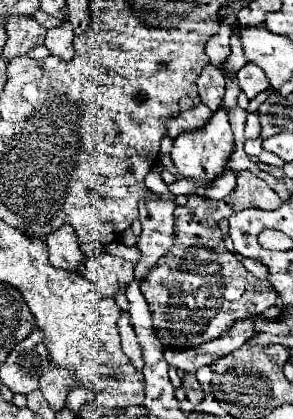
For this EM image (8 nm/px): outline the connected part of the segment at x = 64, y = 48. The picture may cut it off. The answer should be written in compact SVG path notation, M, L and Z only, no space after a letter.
M65 22L59 28L49 30L45 38L45 46L51 50L51 54L59 56L61 60L71 60L73 58L73 26Z

